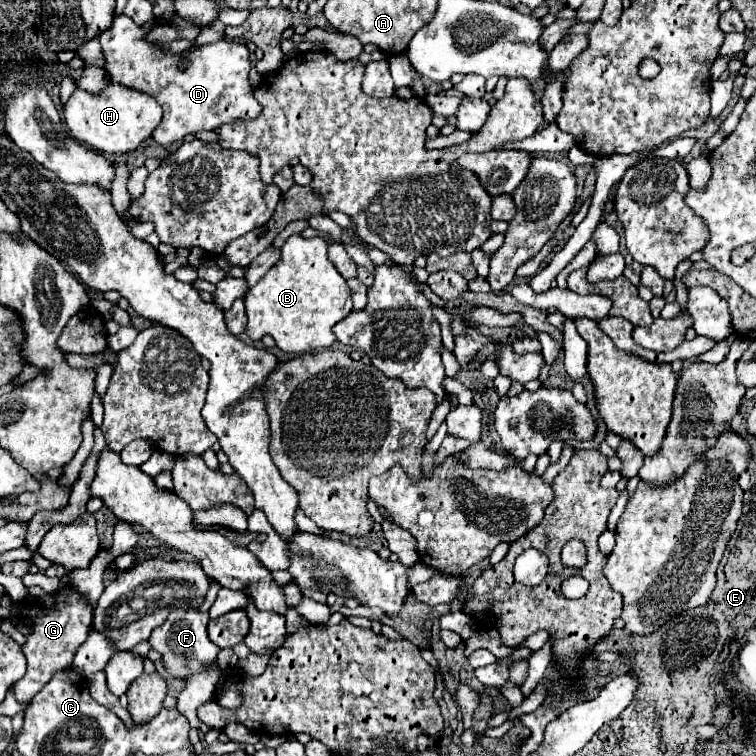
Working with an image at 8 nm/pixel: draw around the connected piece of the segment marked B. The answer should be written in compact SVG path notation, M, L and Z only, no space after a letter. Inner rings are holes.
M301 234L289 236L287 242L281 248L281 258L275 266L269 268L269 272L245 294L245 312L247 312L247 330L245 334L253 340L263 338L265 334L271 334L275 338L275 344L289 354L305 354L313 350L323 350L335 344L335 334L331 332L333 324L339 322L339 318L347 316L353 308L351 304L351 292L345 282L345 278L335 270L327 256L329 244L323 238L303 238Z

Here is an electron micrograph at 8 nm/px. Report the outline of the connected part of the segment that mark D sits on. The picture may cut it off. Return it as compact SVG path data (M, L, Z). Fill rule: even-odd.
M115 16L111 28L99 34L99 40L111 82L145 92L161 104L163 120L151 136L159 146L169 146L183 140L187 134L213 130L237 118L257 118L261 114L261 106L247 80L251 68L247 46L219 40L183 54L169 54L163 50L163 44L147 40L153 26L153 22L139 26L129 16ZM183 60L187 62L185 68L179 66Z

